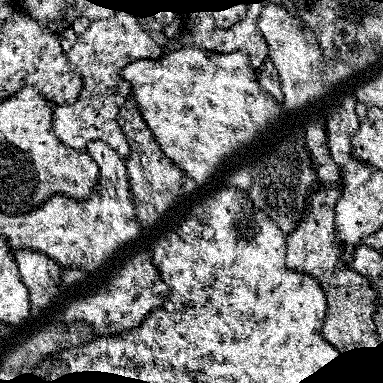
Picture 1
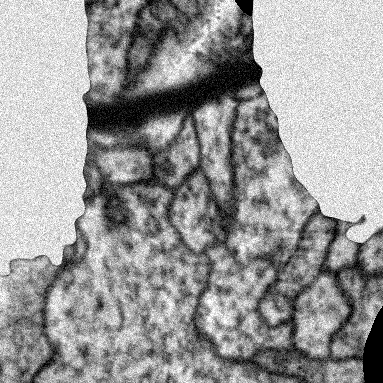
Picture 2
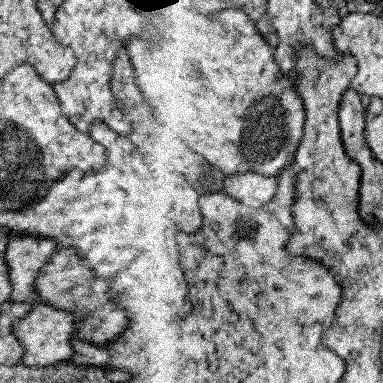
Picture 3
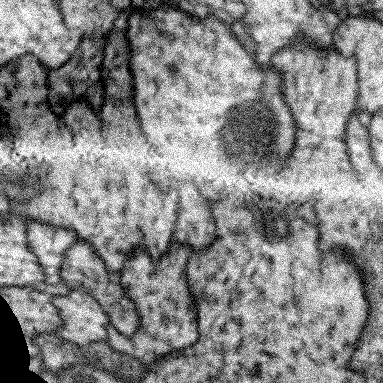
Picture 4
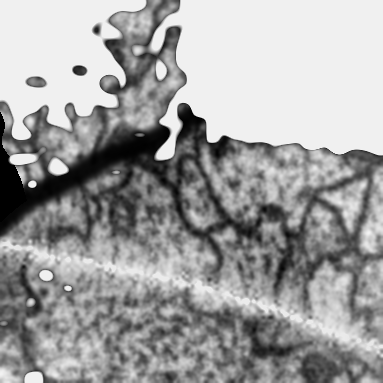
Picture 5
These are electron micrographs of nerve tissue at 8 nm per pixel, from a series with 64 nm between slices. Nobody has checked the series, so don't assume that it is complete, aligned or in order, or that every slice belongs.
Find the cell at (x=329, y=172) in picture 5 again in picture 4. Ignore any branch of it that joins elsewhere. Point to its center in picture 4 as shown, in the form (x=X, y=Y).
(x=115, y=206)

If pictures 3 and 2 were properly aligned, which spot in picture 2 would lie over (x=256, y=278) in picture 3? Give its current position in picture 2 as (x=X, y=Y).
(x=113, y=280)

